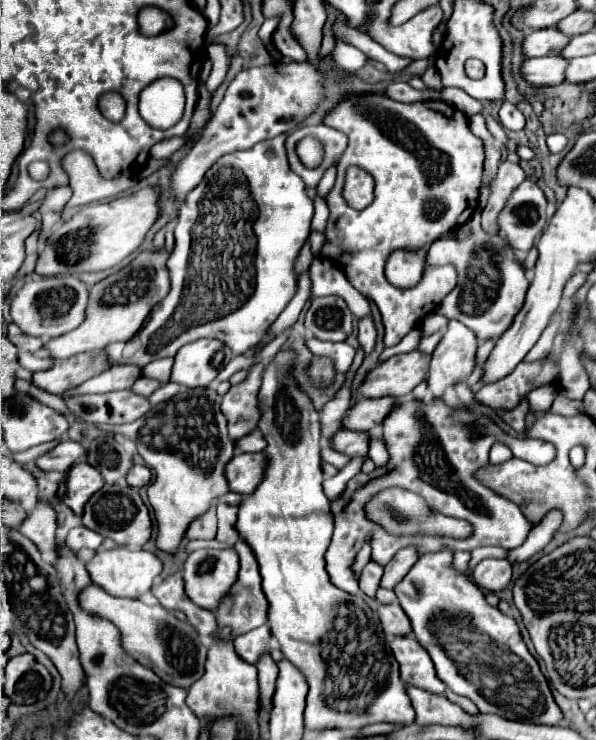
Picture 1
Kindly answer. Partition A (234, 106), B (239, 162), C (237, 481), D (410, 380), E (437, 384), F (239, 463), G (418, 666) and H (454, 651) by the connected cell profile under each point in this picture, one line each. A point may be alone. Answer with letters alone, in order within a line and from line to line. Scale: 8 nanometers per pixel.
A
B
C F
D
E
G
H

